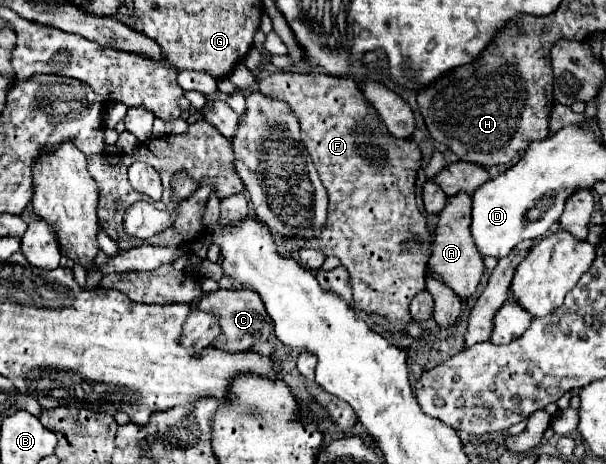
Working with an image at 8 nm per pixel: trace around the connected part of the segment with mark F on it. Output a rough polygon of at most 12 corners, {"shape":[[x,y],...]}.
{"shape":[[275,72],[329,194],[315,248],[397,346],[425,288],[419,146],[353,78]]}

